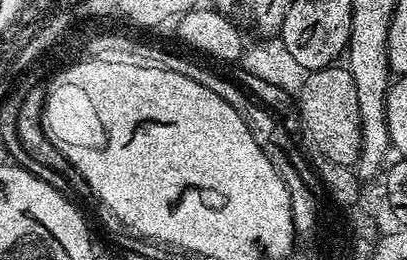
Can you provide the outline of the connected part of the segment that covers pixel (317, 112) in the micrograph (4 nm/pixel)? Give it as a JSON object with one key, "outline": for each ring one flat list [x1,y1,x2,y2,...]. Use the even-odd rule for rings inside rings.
{"outline":[[330,66,328,68,321,68,318,72,308,73,304,77,306,80,302,82,301,89,295,92,295,101,297,112,301,116,301,127,304,135,309,135,309,140,318,148,320,155,324,158,331,159,335,163,346,164,348,166,356,165,361,158,361,119,359,118,359,90,355,86,355,78,351,78,348,67,345,66]]}

